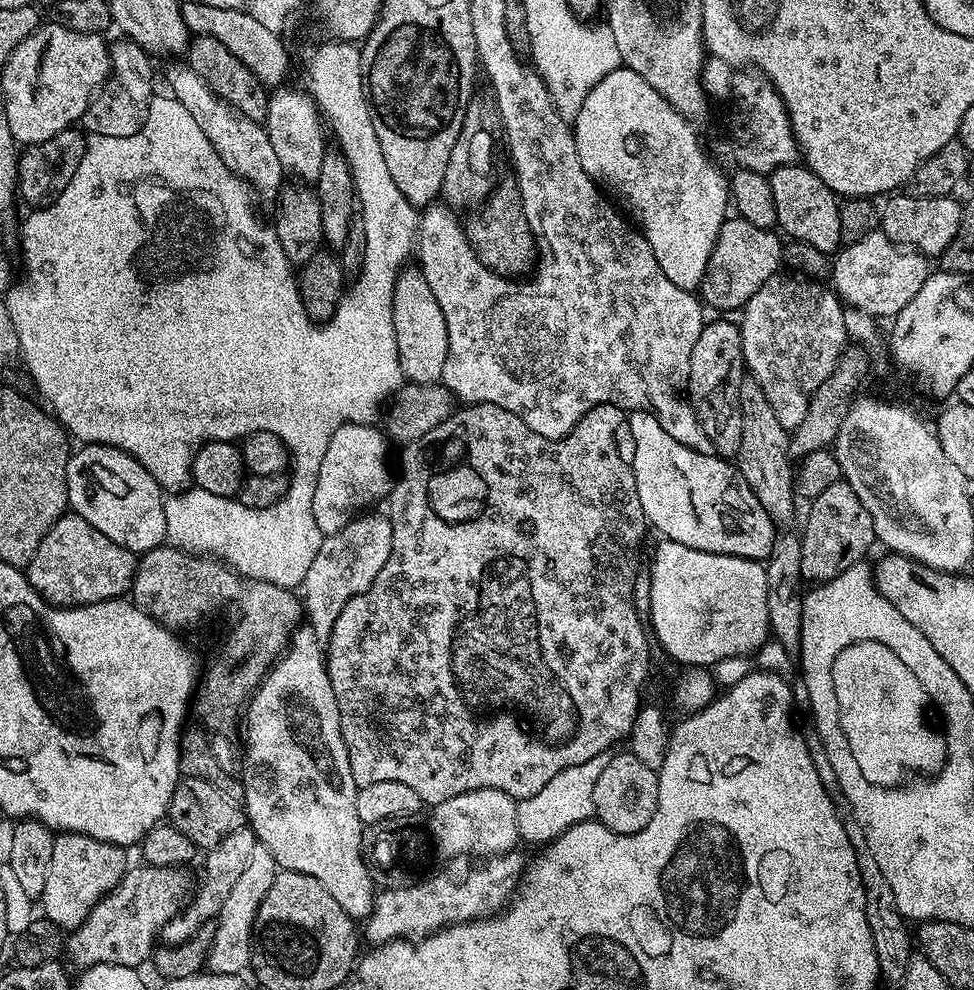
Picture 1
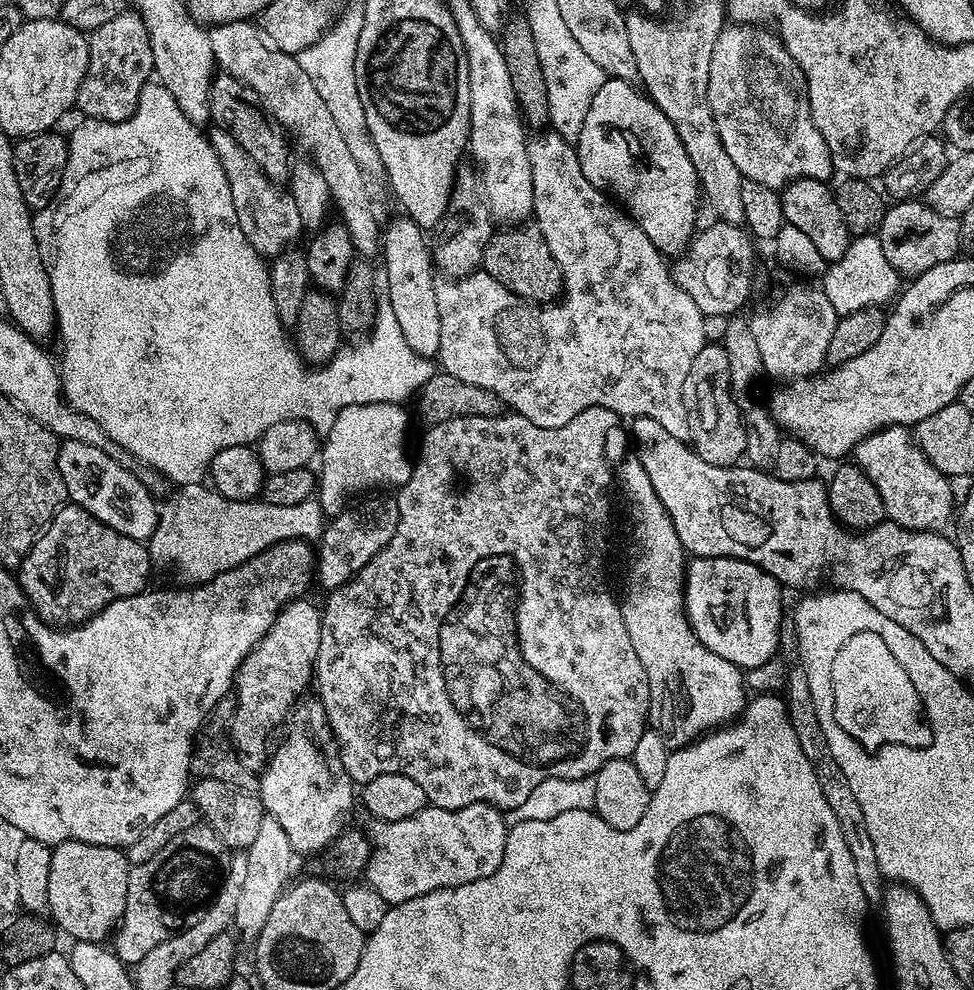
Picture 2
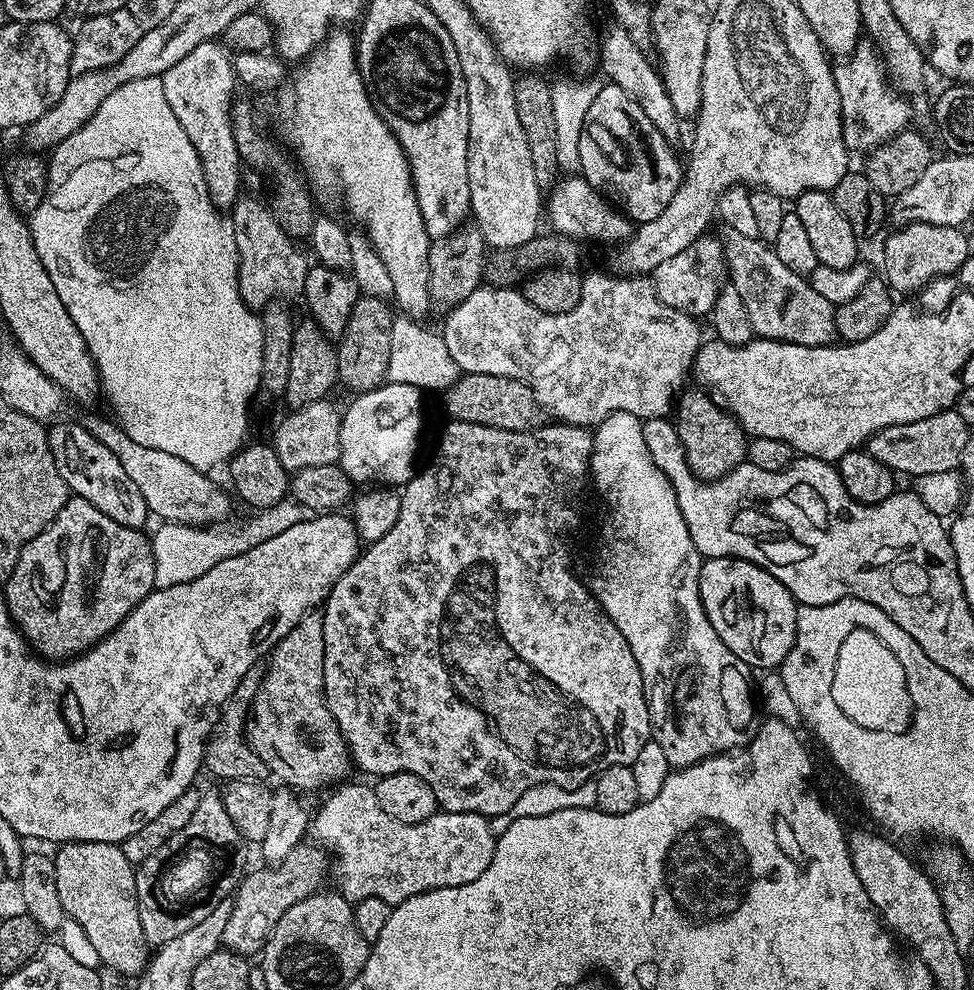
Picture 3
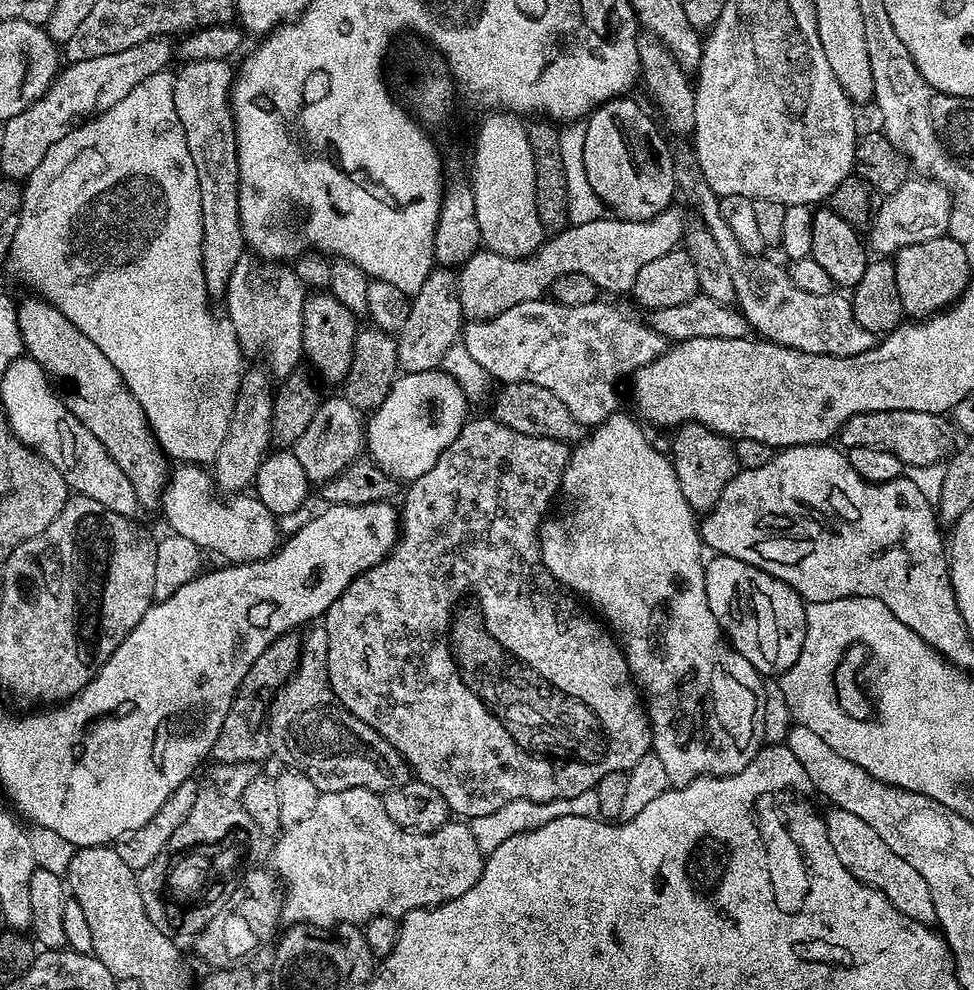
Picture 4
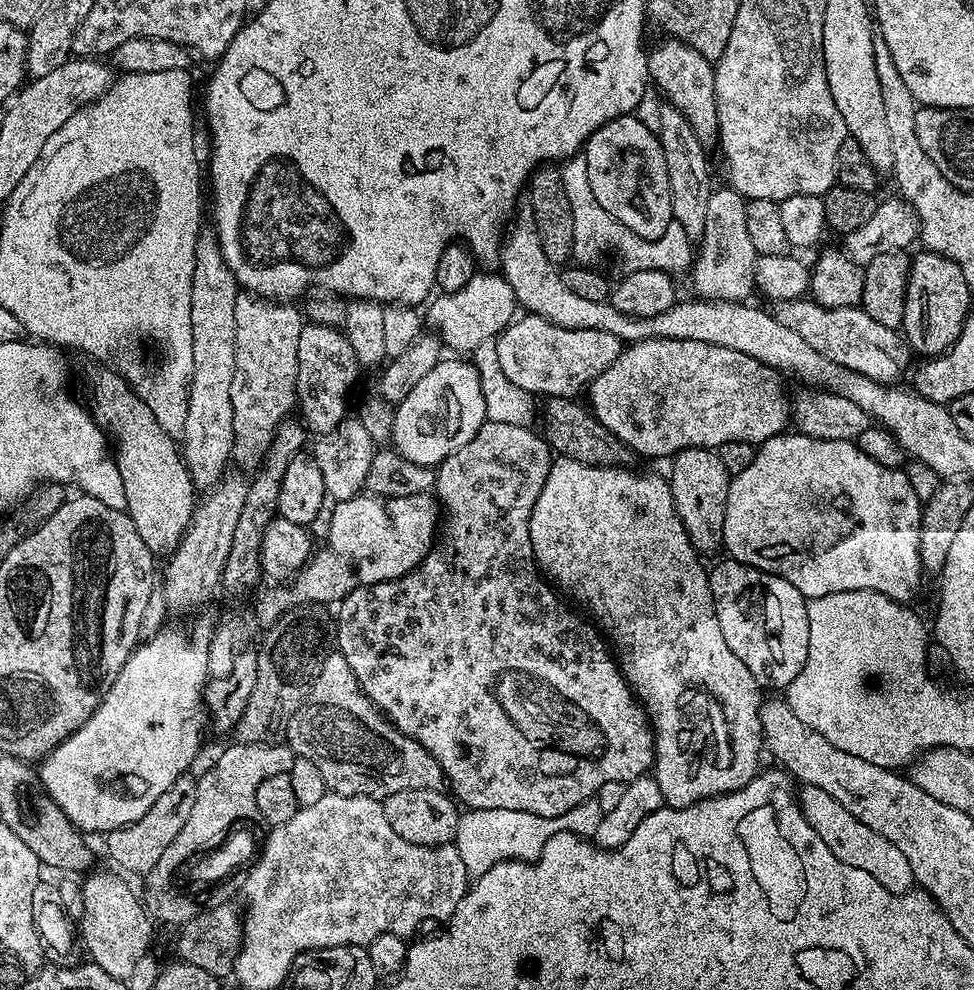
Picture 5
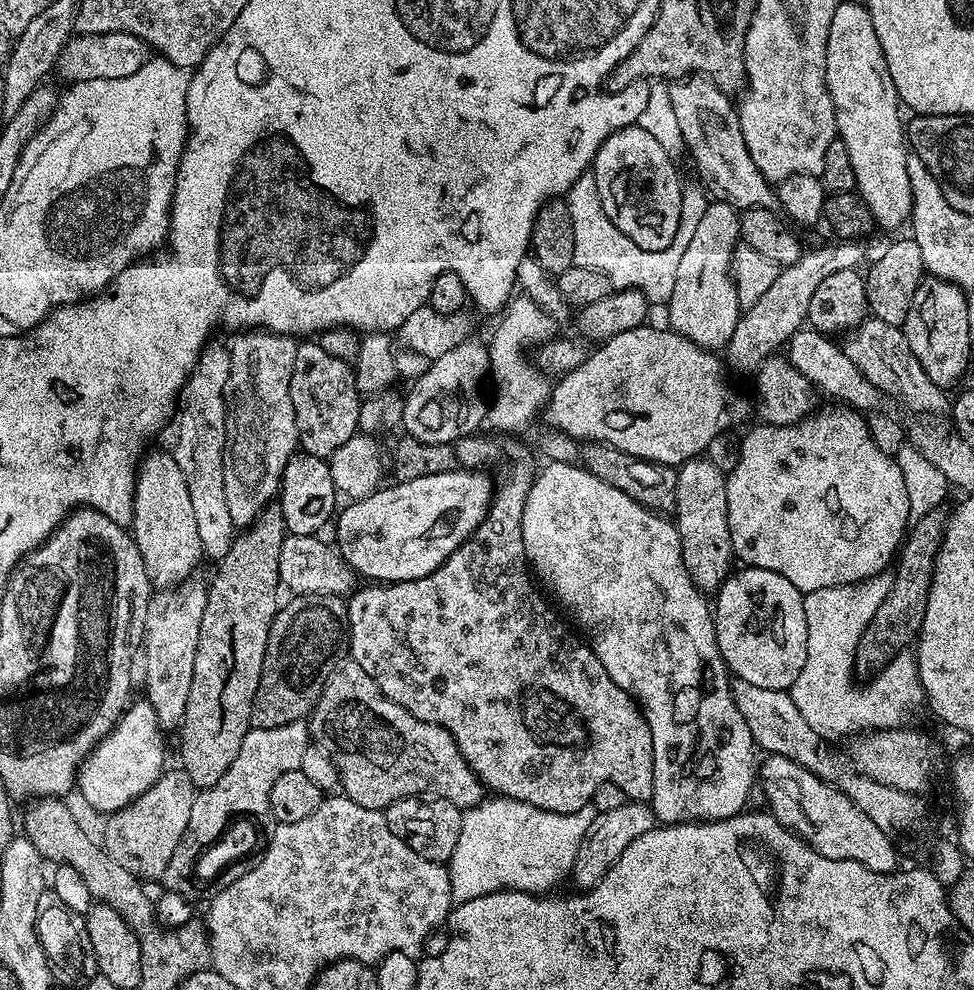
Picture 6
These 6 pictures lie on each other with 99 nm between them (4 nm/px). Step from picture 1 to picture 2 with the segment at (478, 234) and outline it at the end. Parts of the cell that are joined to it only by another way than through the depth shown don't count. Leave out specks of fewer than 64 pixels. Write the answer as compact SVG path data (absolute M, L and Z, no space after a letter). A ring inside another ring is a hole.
M497 231L486 246L482 268L490 274L490 278L502 282L502 286L514 295L521 296L530 304L543 306L560 299L564 279L558 262L550 254L550 246L546 246L543 236L532 232L524 232L508 240L506 233Z

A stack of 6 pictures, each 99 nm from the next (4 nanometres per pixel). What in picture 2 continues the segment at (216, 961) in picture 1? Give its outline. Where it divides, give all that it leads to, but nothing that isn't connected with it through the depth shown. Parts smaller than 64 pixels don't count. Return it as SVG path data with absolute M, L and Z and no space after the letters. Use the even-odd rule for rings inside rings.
M266 818L258 829L254 842L250 842L246 849L246 878L242 885L242 894L238 897L238 910L234 921L235 931L241 941L254 942L260 936L262 926L266 926L266 918L270 918L274 902L278 902L285 888L289 887L288 875L292 872L292 859L294 853L290 838L286 838L286 830L282 830L276 820Z

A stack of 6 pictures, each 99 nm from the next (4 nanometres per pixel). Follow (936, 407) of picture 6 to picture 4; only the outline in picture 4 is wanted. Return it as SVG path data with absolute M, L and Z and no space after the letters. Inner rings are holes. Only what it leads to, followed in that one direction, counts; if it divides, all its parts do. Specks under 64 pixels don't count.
M677 159L674 166L677 191L694 208L701 219L701 225L713 235L714 242L729 267L737 307L757 335L772 343L802 350L804 353L826 354L828 357L854 357L875 347L875 333L858 324L849 297L838 292L820 295L799 290L785 267L783 269L766 258L767 256L749 256L734 236L734 230L730 229L729 223L726 222L721 212L721 199L716 192L710 190L709 183L702 176L701 168L695 159Z

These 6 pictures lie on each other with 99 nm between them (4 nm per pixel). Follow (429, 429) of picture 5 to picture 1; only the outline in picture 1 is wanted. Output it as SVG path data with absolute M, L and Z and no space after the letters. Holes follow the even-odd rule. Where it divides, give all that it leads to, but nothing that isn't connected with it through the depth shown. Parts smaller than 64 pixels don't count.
M343 424L330 438L330 446L326 446L326 458L322 458L322 470L318 470L318 486L314 486L314 522L318 522L318 530L321 537L329 536L330 534L338 534L338 530L342 530L347 523L350 523L357 517L358 514L365 510L371 509L371 504L376 504L385 499L388 493L391 492L394 483L394 472L388 469L388 446L390 447L390 440L383 431L372 424Z

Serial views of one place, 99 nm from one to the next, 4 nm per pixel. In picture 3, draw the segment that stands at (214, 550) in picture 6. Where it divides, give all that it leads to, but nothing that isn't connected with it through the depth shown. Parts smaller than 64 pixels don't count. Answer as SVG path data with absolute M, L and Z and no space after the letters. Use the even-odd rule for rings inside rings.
M207 40L202 42L202 46L194 46L194 50L186 54L186 58L181 58L174 66L170 66L170 70L164 72L160 81L162 91L166 94L166 102L170 102L170 110L174 110L174 118L182 122L186 138L190 138L194 150L198 150L210 198L216 203L217 208L231 209L242 195L242 161L232 129L232 91L238 88L233 57L226 51L223 43Z

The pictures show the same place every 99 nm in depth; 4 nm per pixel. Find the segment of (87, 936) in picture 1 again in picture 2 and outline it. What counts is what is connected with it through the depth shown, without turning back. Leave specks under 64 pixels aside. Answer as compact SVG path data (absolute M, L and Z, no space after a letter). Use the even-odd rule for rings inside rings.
M197 822L190 830L170 838L170 842L166 842L166 846L162 846L162 850L158 850L158 854L154 854L154 858L150 858L150 862L142 862L129 867L124 916L121 917L110 940L117 958L124 965L135 966L138 962L142 962L142 958L146 958L146 954L150 954L150 950L154 950L154 946L158 946L158 942L162 942L170 935L167 922L165 919L161 919L159 908L156 907L156 902L153 899L153 892L149 889L151 888L152 873L156 871L156 867L159 867L160 860L163 860L172 850L176 850L184 842L190 846L196 846L200 850L210 850L210 852L214 850L215 853L230 852L229 848L222 842L222 838L218 838L214 834L214 830L209 824Z

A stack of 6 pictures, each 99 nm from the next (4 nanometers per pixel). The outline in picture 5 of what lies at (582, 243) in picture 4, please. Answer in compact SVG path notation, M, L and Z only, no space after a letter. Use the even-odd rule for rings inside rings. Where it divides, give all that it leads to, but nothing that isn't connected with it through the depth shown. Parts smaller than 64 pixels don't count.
M491 271L474 274L462 290L436 294L427 305L426 324L433 333L439 336L445 349L453 348L456 354L472 354L482 342L495 341L496 337L512 323L518 312L514 290L504 281L503 275L491 276ZM436 296L436 297L435 297ZM432 304L432 305L431 305ZM516 312L516 313L515 313ZM468 352L468 353L464 353Z

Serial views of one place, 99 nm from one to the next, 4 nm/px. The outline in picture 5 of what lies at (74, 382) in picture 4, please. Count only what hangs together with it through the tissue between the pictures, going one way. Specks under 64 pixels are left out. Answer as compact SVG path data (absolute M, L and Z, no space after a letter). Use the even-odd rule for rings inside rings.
M100 362L93 364L96 365L88 372L88 400L86 399L86 407L92 414L92 421L97 424L98 427L104 431L105 436L107 436L110 451L118 466L118 474L122 474L122 490L126 490L127 514L134 522L134 530L138 530L138 535L142 537L142 542L146 542L146 546L153 554L160 554L160 552L164 552L163 554L171 554L176 551L176 547L180 545L180 540L184 537L186 530L192 524L192 514L195 512L198 503L198 489L192 485L188 467L184 465L184 458L181 449L178 447L177 441L166 430L162 430L162 426L158 426L158 418L154 418L154 410L150 410L150 406L146 406L146 402L143 398L136 393L135 387L129 384L115 367L112 367L113 369L103 368L103 366L100 365L103 363Z

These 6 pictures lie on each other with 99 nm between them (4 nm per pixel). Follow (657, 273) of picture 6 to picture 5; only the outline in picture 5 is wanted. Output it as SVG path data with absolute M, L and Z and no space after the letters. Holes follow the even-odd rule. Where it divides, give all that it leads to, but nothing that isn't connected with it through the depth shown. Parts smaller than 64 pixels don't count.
M582 154L568 157L559 169L562 184L566 188L567 201L570 202L574 216L574 244L572 255L581 265L588 266L599 258L603 252L612 251L624 263L625 273L638 270L662 270L669 274L677 274L694 260L694 241L686 234L686 230L674 219L661 240L642 240L622 222L618 222L594 198L594 190L590 186L590 174L586 170L586 158Z

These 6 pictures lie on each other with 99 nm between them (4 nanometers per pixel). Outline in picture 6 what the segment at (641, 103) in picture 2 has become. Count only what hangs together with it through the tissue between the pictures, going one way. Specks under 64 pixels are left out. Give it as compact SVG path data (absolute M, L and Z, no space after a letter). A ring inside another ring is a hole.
M637 126L610 134L610 138L602 142L595 160L592 161L590 171L598 182L598 194L602 198L602 210L606 210L606 218L610 218L610 222L614 222L614 226L618 226L618 230L622 230L622 234L630 238L630 242L642 246L642 250L647 252L666 250L666 246L670 246L670 242L674 242L678 234L686 188L684 192L680 185L680 176L676 173L676 164L674 157L662 148L653 135Z

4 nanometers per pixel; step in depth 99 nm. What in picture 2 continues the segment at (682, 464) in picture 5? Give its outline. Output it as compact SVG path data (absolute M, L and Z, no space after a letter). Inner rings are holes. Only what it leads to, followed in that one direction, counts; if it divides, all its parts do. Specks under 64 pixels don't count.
M704 343L686 373L686 383L682 385L682 402L686 406L686 418L690 424L690 447L698 454L698 458L702 458L702 462L710 462L710 466L719 468L731 468L745 459L746 430L740 417L740 408L732 397L731 386L730 361L726 358L723 343Z

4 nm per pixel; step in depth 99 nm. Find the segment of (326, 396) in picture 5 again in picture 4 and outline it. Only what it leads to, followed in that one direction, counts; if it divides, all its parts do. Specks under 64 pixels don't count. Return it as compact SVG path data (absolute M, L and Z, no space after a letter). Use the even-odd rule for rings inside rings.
M316 290L304 301L302 310L302 346L303 359L310 365L311 371L321 381L339 385L350 370L354 358L354 342L358 331L358 318L346 306L327 290Z

